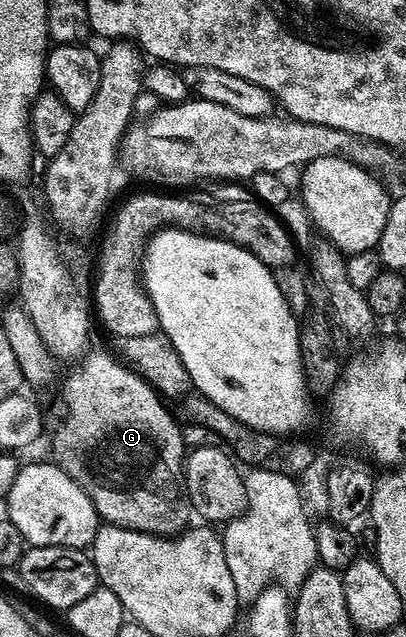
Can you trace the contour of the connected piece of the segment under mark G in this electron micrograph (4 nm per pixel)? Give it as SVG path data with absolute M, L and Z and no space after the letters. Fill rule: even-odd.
M91 355L65 383L69 420L53 439L52 458L91 497L106 524L176 537L191 523L183 474L187 439L182 424L161 404L162 396L120 358Z

